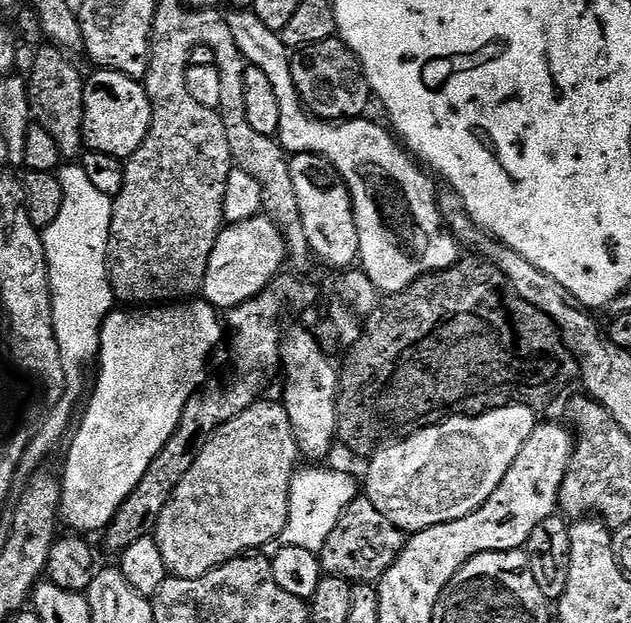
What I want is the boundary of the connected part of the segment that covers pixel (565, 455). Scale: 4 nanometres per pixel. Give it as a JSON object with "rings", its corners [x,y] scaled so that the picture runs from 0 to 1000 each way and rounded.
{"rings":[[[857,677],[851,682],[846,695],[834,701],[834,714],[821,721],[821,734],[815,734],[815,746],[802,753],[802,766],[796,766],[789,785],[783,785],[780,796],[751,823],[648,857],[643,870],[651,878],[675,881],[672,907],[669,900],[656,900],[656,913],[662,917],[659,923],[688,923],[691,950],[699,955],[726,913],[732,913],[732,907],[753,891],[829,880],[840,856],[846,856],[865,830],[883,825],[891,772],[900,758],[910,716],[908,693],[895,685],[887,679]]]}

